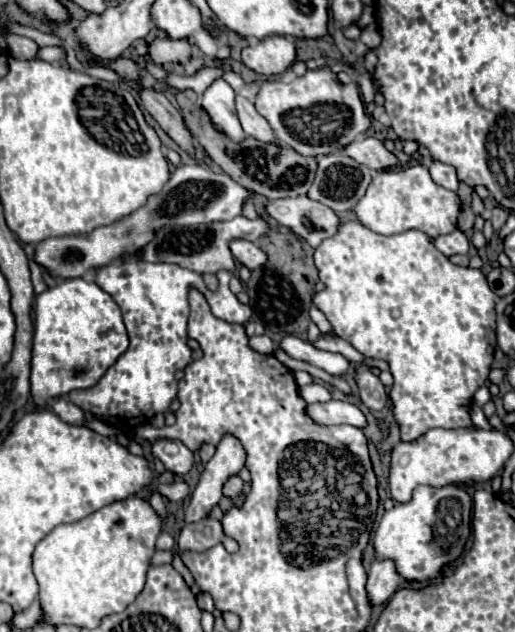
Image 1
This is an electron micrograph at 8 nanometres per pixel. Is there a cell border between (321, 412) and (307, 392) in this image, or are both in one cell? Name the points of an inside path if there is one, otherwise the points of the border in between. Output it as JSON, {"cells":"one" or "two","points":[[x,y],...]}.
{"cells":"two","points":[[307,405],[313,403],[327,402],[334,398]]}

